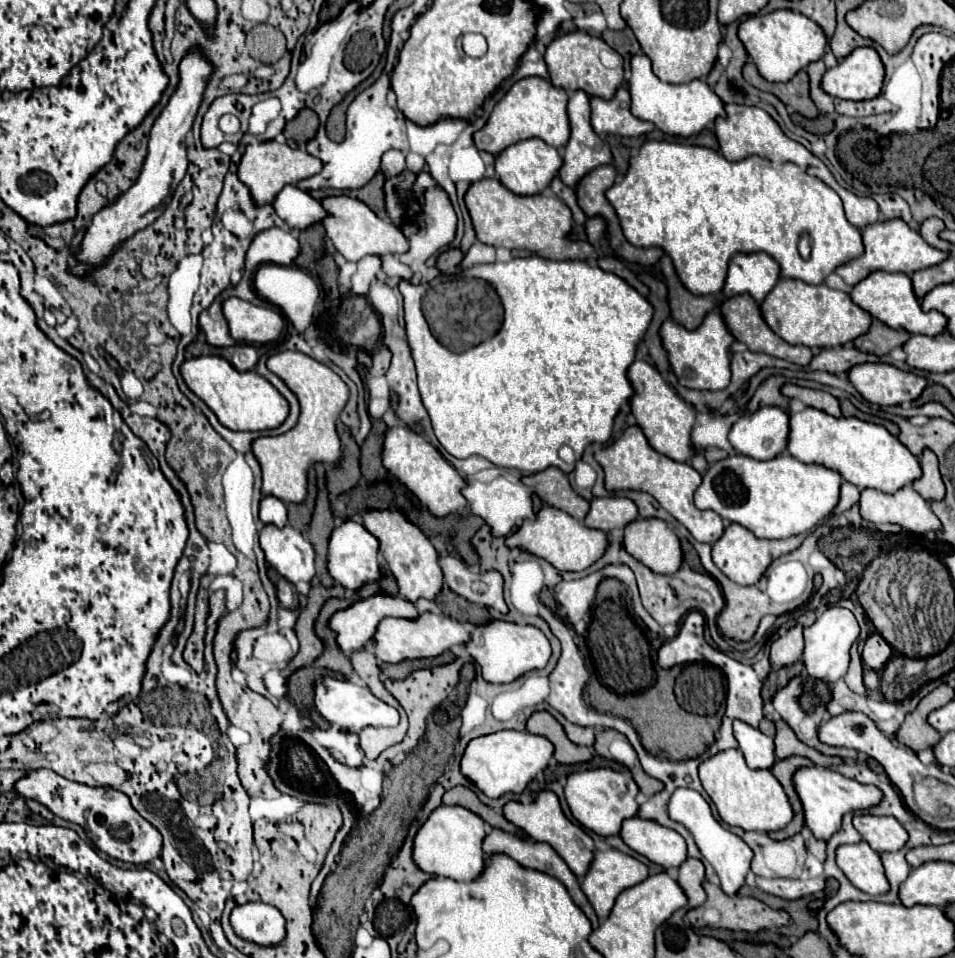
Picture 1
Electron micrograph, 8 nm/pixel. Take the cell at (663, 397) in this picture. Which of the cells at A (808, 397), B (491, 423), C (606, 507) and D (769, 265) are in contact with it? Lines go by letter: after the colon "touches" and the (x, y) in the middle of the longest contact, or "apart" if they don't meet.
A: apart
B: touches (628, 379)
C: apart
D: apart

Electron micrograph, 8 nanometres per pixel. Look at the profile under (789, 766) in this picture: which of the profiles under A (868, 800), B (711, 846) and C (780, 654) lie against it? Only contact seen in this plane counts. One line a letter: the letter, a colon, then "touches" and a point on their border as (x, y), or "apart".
A: touches (794, 786)
B: apart
C: apart

